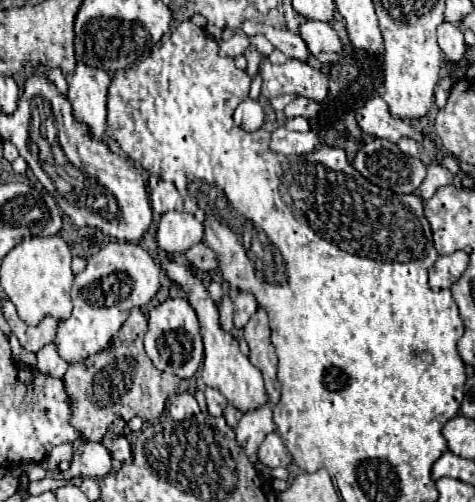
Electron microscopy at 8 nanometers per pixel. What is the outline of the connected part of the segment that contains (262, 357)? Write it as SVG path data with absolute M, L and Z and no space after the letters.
M258 307L258 311L250 317L248 325L244 327L244 339L250 345L250 361L254 367L262 371L268 403L274 407L280 399L280 383L276 381L276 353L270 343L270 323L268 313Z

